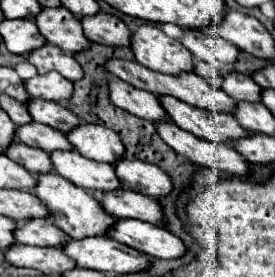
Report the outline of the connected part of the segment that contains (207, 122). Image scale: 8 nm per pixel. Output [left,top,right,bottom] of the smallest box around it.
[157,95,245,143]

